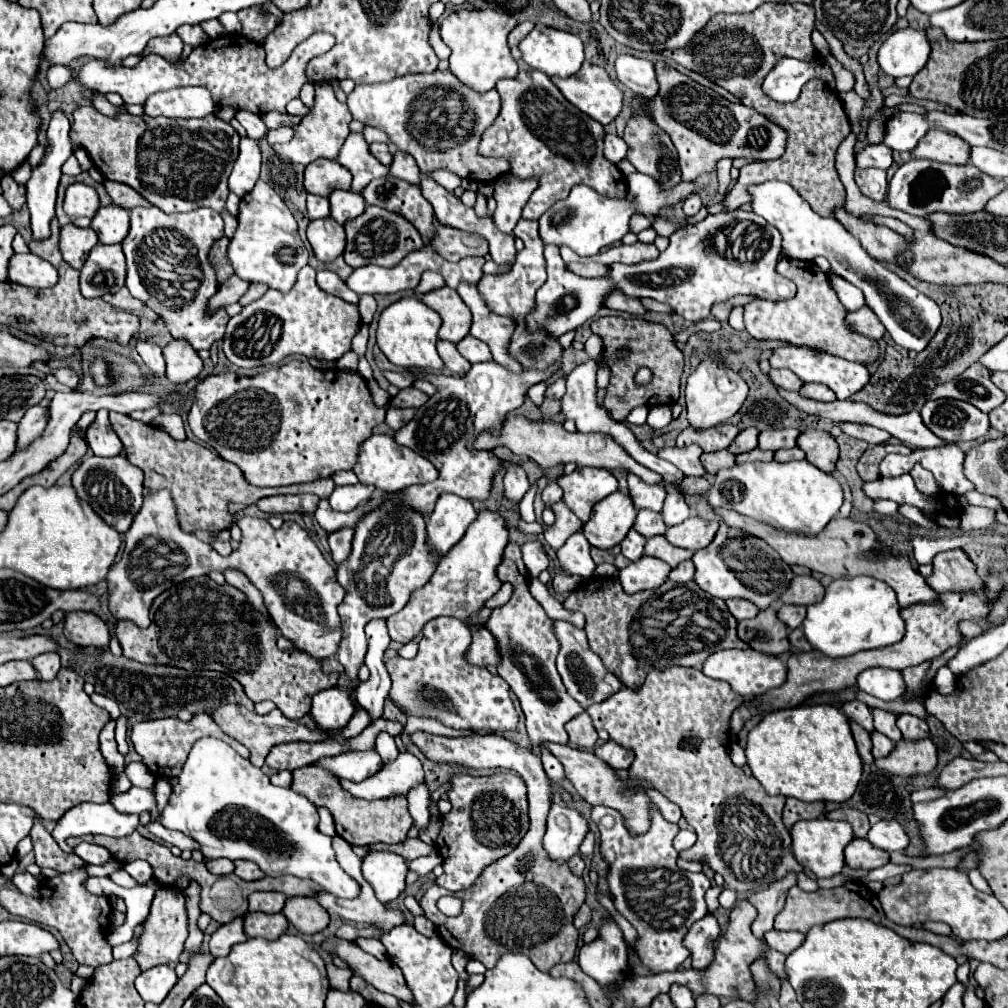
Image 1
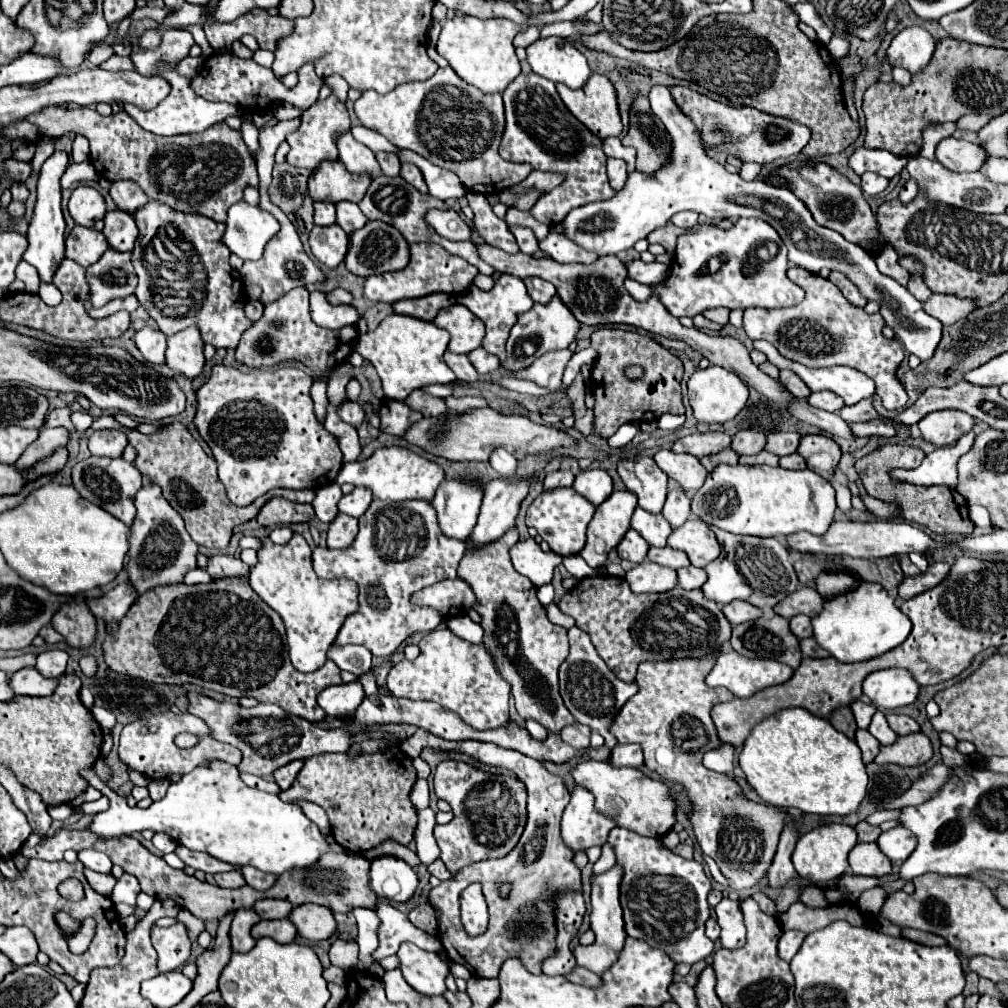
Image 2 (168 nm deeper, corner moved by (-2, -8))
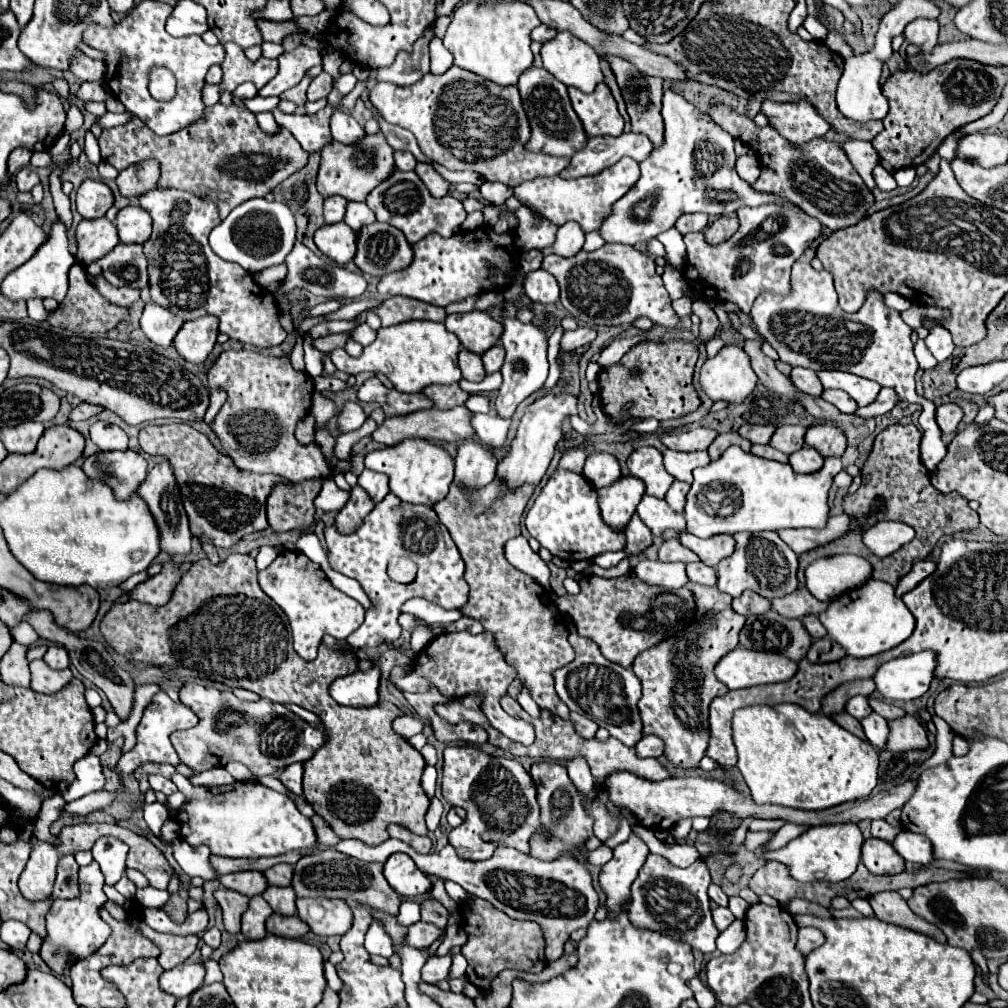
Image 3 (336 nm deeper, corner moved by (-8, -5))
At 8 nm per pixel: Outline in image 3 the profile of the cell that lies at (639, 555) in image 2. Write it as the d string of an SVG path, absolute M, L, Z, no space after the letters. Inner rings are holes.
M634 514L628 522L628 528L624 528L626 532L626 550L632 554L632 556L638 556L642 554L650 544L652 544L652 532L648 530L648 526L640 520L638 514Z

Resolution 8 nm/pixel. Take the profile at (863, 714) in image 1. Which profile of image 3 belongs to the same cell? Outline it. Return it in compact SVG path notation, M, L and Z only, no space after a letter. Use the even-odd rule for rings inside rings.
M856 696L856 698L850 698L848 702L846 702L846 708L844 708L848 714L852 714L854 718L858 718L858 720L862 720L862 718L866 718L870 712L872 712L872 708L870 708L870 704L868 704L868 698L866 696Z

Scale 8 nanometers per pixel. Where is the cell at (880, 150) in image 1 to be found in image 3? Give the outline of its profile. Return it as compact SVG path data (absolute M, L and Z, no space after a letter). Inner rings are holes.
M848 138L844 144L842 144L844 152L848 154L850 162L854 164L854 168L858 170L858 174L862 176L862 180L866 182L866 186L870 190L876 187L875 181L872 175L872 168L876 164L880 164L880 158L878 158L878 152L872 148L870 142L862 142L862 140L852 140Z

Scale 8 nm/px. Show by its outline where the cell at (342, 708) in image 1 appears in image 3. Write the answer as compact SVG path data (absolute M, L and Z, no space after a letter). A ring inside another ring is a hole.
M372 666L372 670L358 670L348 676L342 676L332 682L330 694L338 704L364 708L374 706L378 702L378 682L380 668Z

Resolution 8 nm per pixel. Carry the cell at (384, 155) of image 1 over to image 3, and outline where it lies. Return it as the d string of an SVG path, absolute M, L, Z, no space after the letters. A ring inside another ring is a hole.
M394 152L396 168L398 170L414 170L416 168L416 158L412 152Z

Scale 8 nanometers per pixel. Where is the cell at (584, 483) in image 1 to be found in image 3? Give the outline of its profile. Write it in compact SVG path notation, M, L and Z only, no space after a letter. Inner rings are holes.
M592 452L586 458L584 476L592 482L594 488L604 488L616 482L622 474L620 474L620 464L616 456L606 454L606 452Z

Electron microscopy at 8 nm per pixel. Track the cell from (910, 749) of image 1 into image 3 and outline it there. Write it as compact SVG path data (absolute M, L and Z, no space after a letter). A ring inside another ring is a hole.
M910 714L904 718L888 720L890 736L886 742L886 748L892 752L906 752L906 750L922 750L928 746L926 730L924 726Z

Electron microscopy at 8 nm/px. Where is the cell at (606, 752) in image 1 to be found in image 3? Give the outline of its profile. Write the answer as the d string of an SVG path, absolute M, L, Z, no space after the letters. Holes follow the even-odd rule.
M648 734L648 736L644 736L644 738L638 742L636 754L638 754L638 756L656 756L656 758L660 758L660 756L664 754L664 742L660 742L660 738Z

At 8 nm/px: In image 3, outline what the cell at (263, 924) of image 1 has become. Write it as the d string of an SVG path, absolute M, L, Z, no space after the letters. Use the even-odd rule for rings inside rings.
M272 914L266 922L268 934L284 936L284 938L302 938L310 928L298 916L280 916Z

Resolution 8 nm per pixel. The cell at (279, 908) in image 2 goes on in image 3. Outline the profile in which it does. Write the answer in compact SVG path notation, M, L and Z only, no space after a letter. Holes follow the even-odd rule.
M268 886L262 896L272 906L272 910L276 914L282 914L282 916L294 916L296 914L296 904L294 904L296 894L294 894L292 886L288 886L288 888Z

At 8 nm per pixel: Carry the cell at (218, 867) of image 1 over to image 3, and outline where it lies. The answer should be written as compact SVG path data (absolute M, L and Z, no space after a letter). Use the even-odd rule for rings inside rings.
M262 872L224 874L224 876L220 876L220 884L230 888L230 890L236 890L240 894L246 894L250 898L256 896L256 894L262 894L268 888L268 880L264 878Z

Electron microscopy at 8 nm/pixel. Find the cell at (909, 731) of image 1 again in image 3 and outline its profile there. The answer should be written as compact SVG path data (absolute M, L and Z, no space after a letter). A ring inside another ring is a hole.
M868 696L868 704L872 706L872 710L874 710L876 714L884 716L886 720L890 720L890 718L894 720L894 718L900 718L900 716L906 714L902 708L894 706L894 704L888 704L888 702L882 702L882 700L876 700L876 698L872 698L872 696Z

